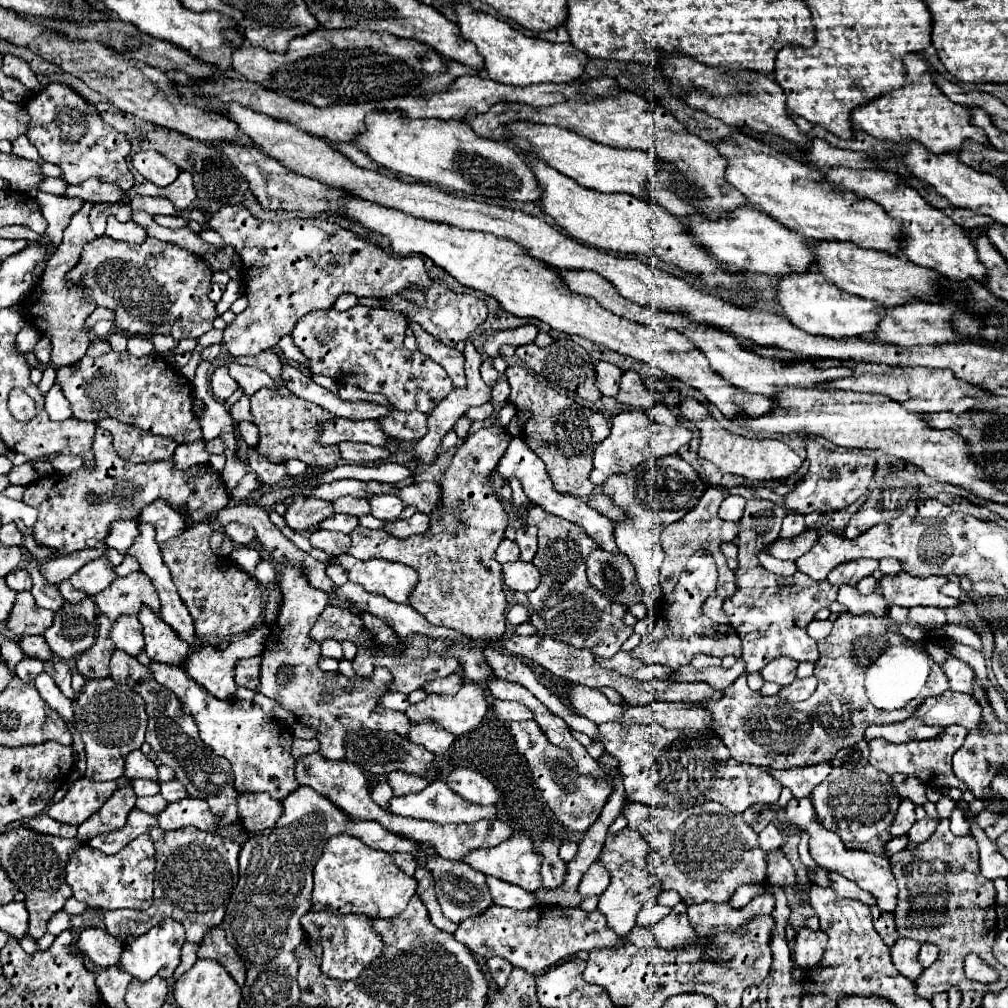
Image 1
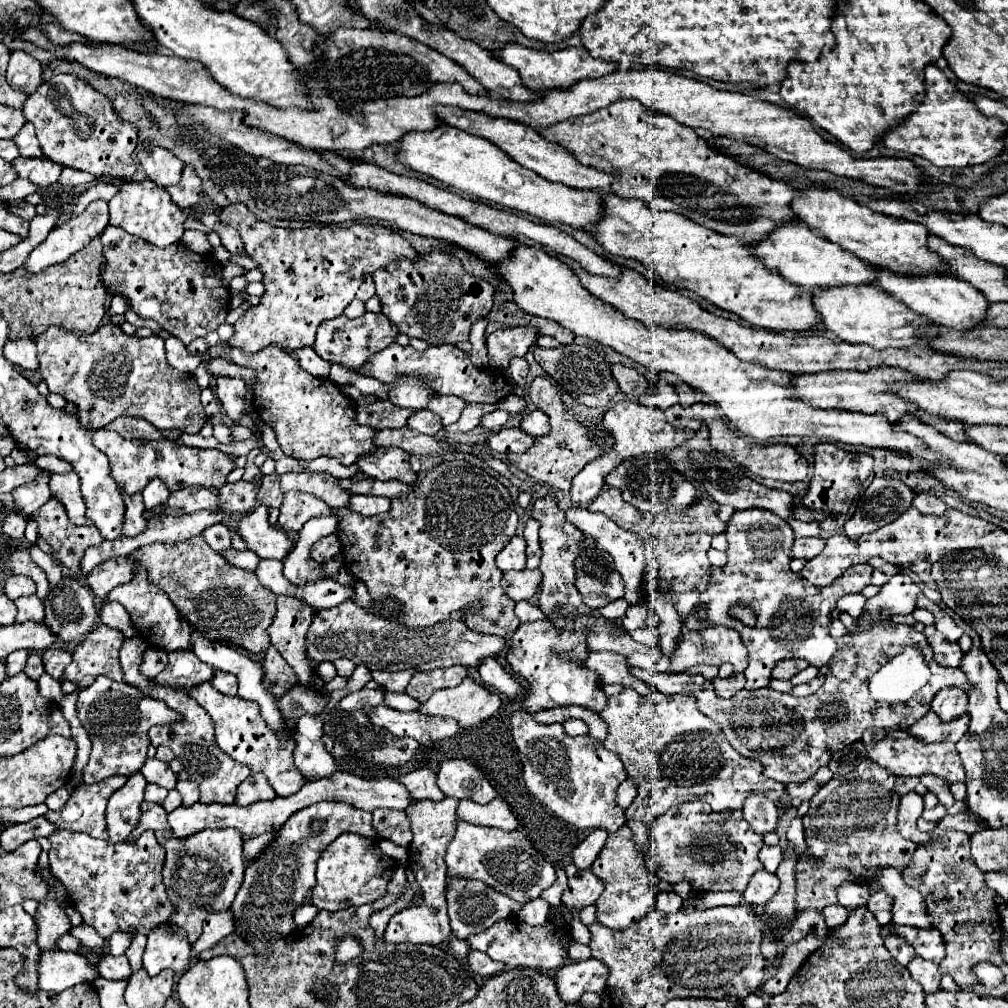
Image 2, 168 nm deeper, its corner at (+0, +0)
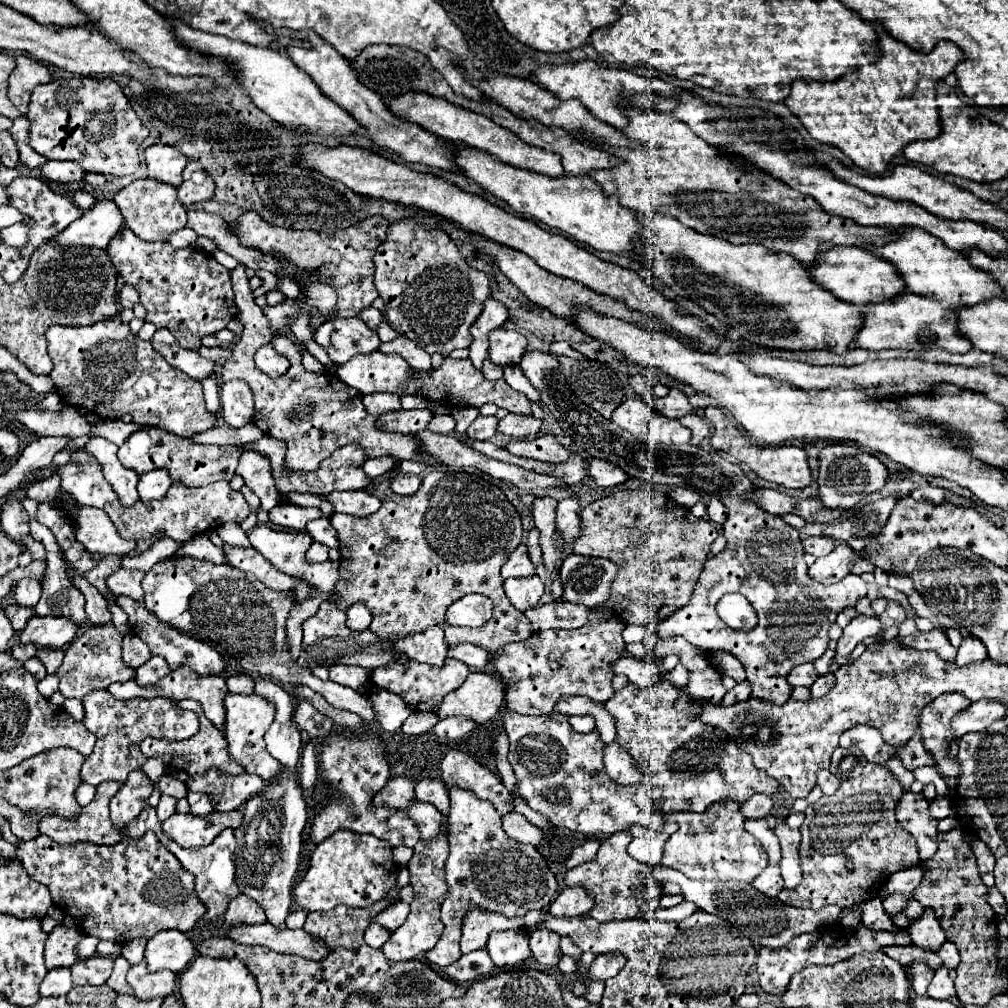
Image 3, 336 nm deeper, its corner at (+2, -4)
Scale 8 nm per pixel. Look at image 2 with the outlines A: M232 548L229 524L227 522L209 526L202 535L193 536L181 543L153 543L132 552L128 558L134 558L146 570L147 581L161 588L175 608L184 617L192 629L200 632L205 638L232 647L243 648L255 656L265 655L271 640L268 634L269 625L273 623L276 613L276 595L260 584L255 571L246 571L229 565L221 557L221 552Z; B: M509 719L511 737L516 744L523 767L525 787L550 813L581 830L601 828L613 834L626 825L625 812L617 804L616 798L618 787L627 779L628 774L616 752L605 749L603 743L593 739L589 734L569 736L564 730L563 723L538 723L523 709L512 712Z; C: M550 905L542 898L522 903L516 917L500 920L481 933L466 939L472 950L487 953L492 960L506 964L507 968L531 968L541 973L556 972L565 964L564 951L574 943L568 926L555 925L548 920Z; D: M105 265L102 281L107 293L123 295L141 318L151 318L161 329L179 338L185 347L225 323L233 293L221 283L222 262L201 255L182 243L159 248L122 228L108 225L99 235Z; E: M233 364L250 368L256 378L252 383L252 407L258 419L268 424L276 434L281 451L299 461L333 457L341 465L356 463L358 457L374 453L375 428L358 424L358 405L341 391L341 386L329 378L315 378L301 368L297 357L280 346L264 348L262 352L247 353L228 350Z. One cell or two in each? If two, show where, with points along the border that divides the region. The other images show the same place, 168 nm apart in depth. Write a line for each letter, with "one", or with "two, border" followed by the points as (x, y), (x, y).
A: two, border (202, 535), (204, 540), (220, 553)
B: one
C: two, border (517, 916), (519, 919), (533, 925), (541, 925), (547, 919)
D: one
E: one

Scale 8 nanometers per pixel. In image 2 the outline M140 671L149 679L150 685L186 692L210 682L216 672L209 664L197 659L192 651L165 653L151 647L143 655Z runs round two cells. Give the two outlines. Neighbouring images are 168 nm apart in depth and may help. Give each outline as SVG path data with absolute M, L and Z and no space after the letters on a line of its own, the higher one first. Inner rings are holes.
M148 647L140 664L141 674L147 679L154 679L167 667L167 663L168 653Z
M173 651L168 653L167 667L149 682L150 685L188 692L204 682L210 682L215 672L209 664L197 659L192 651Z

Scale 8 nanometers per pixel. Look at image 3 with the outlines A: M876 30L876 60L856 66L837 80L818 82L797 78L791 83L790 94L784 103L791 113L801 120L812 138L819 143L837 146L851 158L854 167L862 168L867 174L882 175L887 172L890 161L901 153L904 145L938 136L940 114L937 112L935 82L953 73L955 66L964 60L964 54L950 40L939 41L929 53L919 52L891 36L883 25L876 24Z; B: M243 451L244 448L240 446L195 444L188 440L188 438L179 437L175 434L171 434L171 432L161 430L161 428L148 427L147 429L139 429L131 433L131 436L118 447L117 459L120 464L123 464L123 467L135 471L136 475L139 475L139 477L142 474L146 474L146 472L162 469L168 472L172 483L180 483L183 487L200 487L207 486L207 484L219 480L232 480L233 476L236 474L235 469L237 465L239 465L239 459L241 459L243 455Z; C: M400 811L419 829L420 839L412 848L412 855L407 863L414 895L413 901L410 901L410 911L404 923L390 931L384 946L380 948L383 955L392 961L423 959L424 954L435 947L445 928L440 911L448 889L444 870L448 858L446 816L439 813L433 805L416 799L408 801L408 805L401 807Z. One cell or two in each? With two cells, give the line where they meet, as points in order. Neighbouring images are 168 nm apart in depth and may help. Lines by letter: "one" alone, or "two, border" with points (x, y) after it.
A: one
B: one
C: two, border (444, 830), (439, 830), (430, 837), (420, 839)

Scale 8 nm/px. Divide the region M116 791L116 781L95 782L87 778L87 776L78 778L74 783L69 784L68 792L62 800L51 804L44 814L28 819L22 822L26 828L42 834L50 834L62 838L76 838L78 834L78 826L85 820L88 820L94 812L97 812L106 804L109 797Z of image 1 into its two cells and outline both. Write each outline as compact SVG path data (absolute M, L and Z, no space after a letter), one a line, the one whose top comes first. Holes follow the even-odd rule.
M83 775L69 784L66 796L45 812L53 820L78 827L99 811L115 791L116 781L95 782Z
M46 812L22 823L26 828L31 828L33 831L41 832L42 834L59 836L62 838L76 838L78 834L77 826L53 820L53 818L50 818Z

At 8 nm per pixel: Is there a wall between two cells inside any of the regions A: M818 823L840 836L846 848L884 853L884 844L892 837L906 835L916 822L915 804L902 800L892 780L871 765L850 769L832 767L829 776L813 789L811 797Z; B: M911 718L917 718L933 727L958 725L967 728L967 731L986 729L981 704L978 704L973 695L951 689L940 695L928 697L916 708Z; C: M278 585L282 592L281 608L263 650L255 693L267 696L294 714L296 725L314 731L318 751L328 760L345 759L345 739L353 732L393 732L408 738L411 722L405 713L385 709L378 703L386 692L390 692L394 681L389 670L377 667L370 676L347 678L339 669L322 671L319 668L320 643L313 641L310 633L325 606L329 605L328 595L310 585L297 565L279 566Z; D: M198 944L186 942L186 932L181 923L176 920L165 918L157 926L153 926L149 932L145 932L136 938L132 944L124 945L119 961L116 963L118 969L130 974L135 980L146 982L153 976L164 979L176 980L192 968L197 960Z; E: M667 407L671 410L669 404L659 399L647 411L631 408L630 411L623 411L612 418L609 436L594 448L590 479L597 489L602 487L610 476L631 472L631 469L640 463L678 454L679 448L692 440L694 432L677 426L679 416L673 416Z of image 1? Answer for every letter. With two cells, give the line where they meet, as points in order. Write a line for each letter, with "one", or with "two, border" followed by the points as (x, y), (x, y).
A: two, border (901, 799), (892, 822), (888, 827), (891, 837)
B: one
C: one
D: two, border (185, 942), (182, 944), (179, 963), (172, 972), (171, 978)
E: two, border (646, 411), (646, 415), (654, 421), (667, 425), (676, 425)

